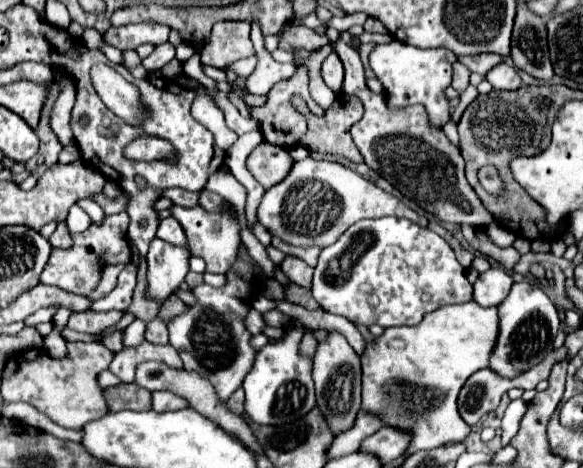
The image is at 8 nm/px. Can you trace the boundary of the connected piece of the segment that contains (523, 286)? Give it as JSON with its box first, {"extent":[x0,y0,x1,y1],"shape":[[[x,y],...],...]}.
{"extent":[489,282,559,376],"shape":[[[515,282],[509,296],[499,304],[499,320],[501,334],[489,362],[489,368],[499,376],[519,376],[531,366],[537,366],[553,350],[553,340],[559,332],[559,316],[555,304],[539,286],[529,282]]]}

